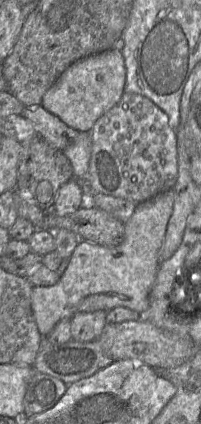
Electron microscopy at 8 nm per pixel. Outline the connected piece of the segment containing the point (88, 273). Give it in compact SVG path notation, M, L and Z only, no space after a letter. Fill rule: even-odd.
M173 188L138 203L132 216L124 222L125 238L117 246L107 247L80 240L59 281L51 286L32 288L31 306L40 334L47 336L59 321L71 319L79 312L107 312L122 306L145 314L160 266L159 253L173 206Z

